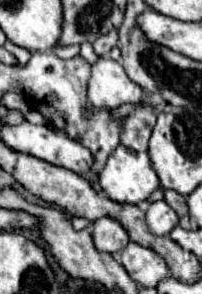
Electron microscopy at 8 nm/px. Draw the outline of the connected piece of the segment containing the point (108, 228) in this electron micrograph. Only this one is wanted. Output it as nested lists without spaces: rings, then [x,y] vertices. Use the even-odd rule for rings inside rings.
[[[102,217],[102,219],[94,221],[92,237],[94,237],[96,249],[106,251],[106,253],[116,253],[122,247],[126,247],[126,243],[130,241],[124,227],[118,221],[114,221],[112,217]]]

